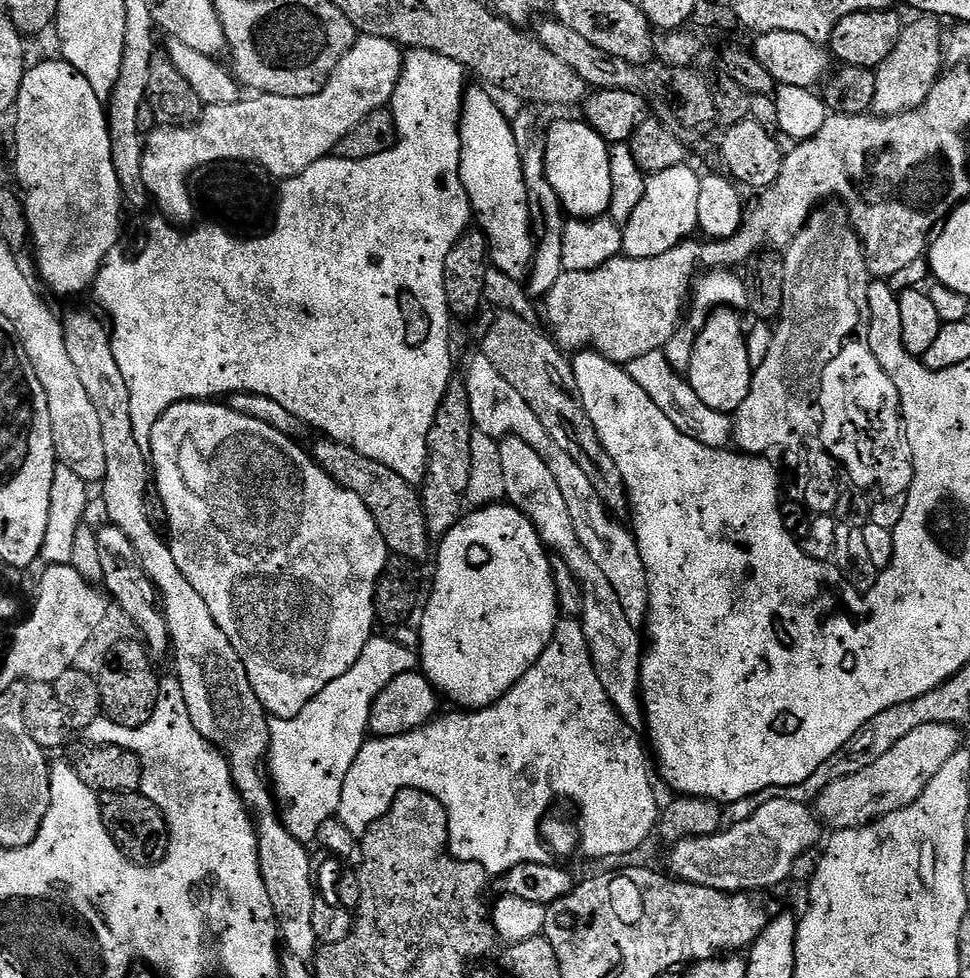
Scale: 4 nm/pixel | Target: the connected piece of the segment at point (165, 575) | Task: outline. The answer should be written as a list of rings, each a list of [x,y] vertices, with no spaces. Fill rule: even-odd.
[[[72,312],[63,317],[66,351],[70,353],[74,366],[78,366],[78,374],[82,386],[86,386],[86,394],[94,402],[94,410],[98,410],[98,422],[102,422],[102,442],[106,445],[106,474],[102,481],[104,488],[104,508],[108,511],[111,527],[120,528],[134,542],[134,550],[138,550],[138,558],[146,570],[146,574],[156,583],[157,592],[162,594],[164,617],[168,619],[168,634],[171,647],[176,652],[176,669],[174,675],[180,682],[180,689],[186,698],[188,713],[194,726],[204,738],[223,752],[232,770],[232,781],[240,792],[240,797],[251,815],[255,817],[256,837],[260,846],[260,873],[266,882],[266,890],[270,894],[270,902],[278,917],[278,932],[288,943],[293,957],[305,962],[311,961],[318,952],[318,933],[316,930],[316,909],[318,907],[318,888],[314,883],[314,864],[308,857],[305,841],[294,838],[288,832],[283,819],[278,812],[278,804],[274,799],[274,789],[266,771],[268,748],[272,745],[272,720],[267,710],[262,706],[258,694],[254,694],[254,686],[250,686],[250,674],[246,674],[246,666],[234,650],[230,638],[222,634],[222,626],[214,622],[214,614],[210,614],[210,606],[202,602],[202,594],[186,582],[186,574],[178,570],[178,562],[174,562],[174,554],[169,541],[156,533],[152,520],[148,517],[148,488],[150,492],[150,460],[142,454],[142,446],[138,446],[136,427],[132,421],[130,410],[130,390],[126,390],[126,378],[122,378],[122,370],[118,370],[118,361],[114,358],[112,349],[112,334],[109,325],[103,319],[99,320],[92,312]]]

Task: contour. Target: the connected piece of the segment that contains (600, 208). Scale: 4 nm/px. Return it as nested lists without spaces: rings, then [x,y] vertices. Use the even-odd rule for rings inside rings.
[[[583,119],[556,120],[546,128],[545,177],[560,200],[561,209],[569,217],[595,220],[608,211],[610,182],[609,143]]]

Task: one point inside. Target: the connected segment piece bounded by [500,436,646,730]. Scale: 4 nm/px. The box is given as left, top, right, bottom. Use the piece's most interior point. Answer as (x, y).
(531, 488)

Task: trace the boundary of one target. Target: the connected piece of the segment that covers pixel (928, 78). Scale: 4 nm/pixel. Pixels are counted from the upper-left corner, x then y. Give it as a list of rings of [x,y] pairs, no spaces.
[[[924,14],[916,19],[920,20],[901,27],[898,46],[894,46],[890,58],[875,69],[877,82],[871,111],[877,116],[900,116],[922,106],[942,75],[946,64],[945,29],[940,29],[941,21],[937,17]]]

